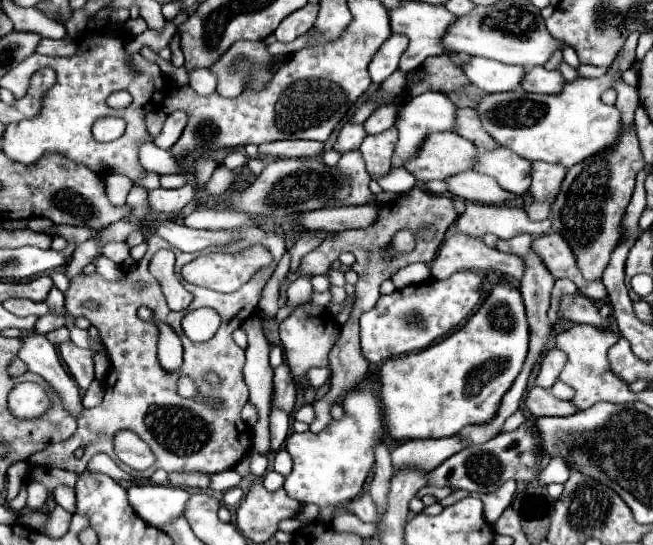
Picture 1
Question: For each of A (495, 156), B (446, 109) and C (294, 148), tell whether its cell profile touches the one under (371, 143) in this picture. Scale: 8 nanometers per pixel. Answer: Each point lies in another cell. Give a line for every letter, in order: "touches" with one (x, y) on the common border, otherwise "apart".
A: apart
B: touches (395, 145)
C: apart

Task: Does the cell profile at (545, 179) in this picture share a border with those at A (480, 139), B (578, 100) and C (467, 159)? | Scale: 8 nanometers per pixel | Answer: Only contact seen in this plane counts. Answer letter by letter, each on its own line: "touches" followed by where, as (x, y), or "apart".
A: apart
B: touches (550, 162)
C: apart

